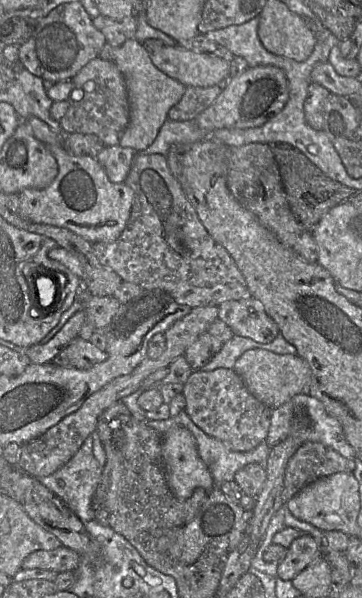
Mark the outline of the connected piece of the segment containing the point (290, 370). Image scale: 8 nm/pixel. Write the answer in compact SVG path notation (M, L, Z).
M261 348L246 350L236 360L233 369L253 396L271 409L281 406L297 394L306 392L311 379L308 363L297 354L276 354Z

